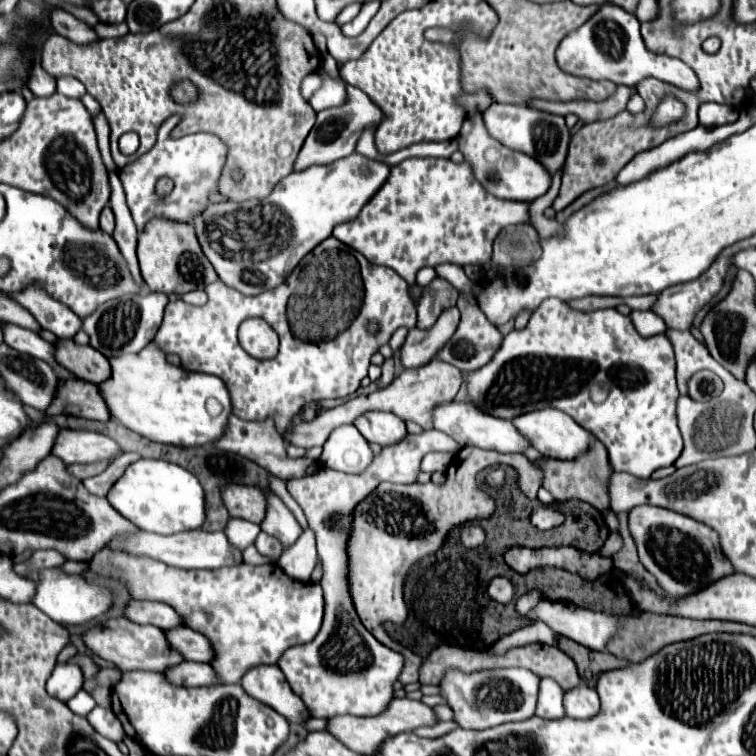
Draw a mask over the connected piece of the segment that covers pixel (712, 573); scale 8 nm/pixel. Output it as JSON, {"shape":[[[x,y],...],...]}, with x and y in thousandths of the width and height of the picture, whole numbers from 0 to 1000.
{"shape":[[[857,667],[841,669],[831,680],[831,701],[841,717],[847,743],[870,767],[873,778],[881,780],[881,786],[889,791],[918,786],[921,780],[929,780],[950,765],[971,757],[968,746],[952,728],[950,706],[905,680]]]}

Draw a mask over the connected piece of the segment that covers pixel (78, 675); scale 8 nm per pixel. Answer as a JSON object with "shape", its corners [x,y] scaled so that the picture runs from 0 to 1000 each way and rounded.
{"shape":[[[77,878],[61,905],[61,913],[66,921],[87,929],[93,926],[106,910],[108,910],[111,894],[103,878]]]}

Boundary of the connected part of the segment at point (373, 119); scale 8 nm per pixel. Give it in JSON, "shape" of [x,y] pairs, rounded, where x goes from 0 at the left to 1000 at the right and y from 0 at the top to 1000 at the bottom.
{"shape":[[[460,114],[460,132],[452,140],[431,143],[418,151],[418,164],[410,172],[394,204],[389,225],[402,225],[413,217],[439,217],[442,212],[463,206],[471,198],[471,188],[476,177],[487,169],[500,169],[505,159],[508,159],[508,148],[487,130],[487,124],[481,124],[476,116]]]}

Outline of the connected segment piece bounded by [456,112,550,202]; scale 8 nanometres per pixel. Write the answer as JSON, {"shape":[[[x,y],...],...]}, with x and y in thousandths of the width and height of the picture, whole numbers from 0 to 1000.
{"shape":[[[630,148],[624,155],[619,152],[611,165],[611,169],[603,183],[606,197],[616,214],[624,220],[624,228],[630,238],[640,246],[643,254],[648,254],[656,262],[667,265],[688,265],[688,267],[704,267],[714,259],[720,259],[728,249],[728,230],[725,225],[709,214],[704,206],[693,201],[683,201],[646,180],[640,169],[638,151]]]}

